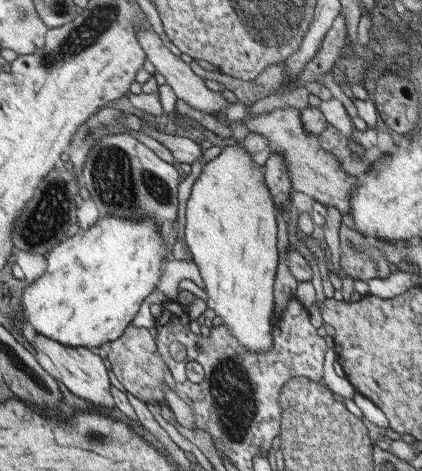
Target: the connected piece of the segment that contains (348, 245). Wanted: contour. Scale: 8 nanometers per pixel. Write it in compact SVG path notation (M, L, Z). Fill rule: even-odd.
M345 221L338 230L340 268L351 279L365 282L371 278L384 279L389 276L389 262L376 247L370 245L363 234L359 234Z

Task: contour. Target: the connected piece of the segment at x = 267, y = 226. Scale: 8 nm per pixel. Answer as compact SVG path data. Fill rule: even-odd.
M223 146L217 157L212 161L207 161L202 166L201 173L197 177L197 180L193 182L191 186L191 194L187 198L185 205L185 225L183 226L184 242L191 254L191 261L197 266L201 280L203 280L201 287L207 294L205 300L206 308L213 310L215 316L221 318L222 326L233 336L245 350L249 352L267 352L271 347L271 314L273 314L273 298L271 298L271 284L273 284L273 274L275 274L275 264L277 264L277 215L279 214L274 202L265 187L264 181L262 180L263 174L259 172L259 164L255 164L249 154L241 148L241 146Z

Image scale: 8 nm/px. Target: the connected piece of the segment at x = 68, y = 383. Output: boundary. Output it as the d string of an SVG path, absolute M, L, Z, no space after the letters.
M35 334L33 342L30 344L37 352L41 351L47 355L47 358L51 360L57 372L59 372L61 386L71 394L75 394L81 402L99 404L99 406L105 406L105 408L113 406L113 400L111 400L112 392L109 392L107 370L103 366L103 360L97 354L93 354L93 350L79 346L63 346L55 340L49 340L49 338L37 334Z

